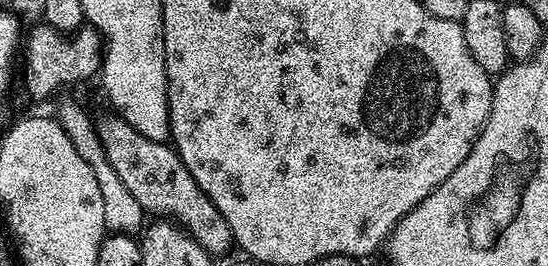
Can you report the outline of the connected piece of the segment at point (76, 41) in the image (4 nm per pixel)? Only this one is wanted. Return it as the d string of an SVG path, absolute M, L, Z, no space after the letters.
M38 24L33 31L26 33L23 38L23 58L25 54L25 90L33 98L49 98L56 86L73 86L84 78L89 78L101 69L101 55L103 43L101 33L88 24L82 24L72 34L60 34L55 28Z

